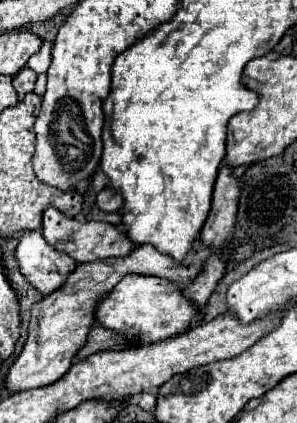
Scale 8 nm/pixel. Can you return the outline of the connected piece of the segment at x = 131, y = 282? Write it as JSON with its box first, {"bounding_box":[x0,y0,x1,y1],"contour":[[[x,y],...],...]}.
{"bounding_box":[94,273,202,345],"contour":[[[134,273],[122,277],[120,283],[100,299],[94,317],[102,327],[110,331],[120,331],[120,335],[136,345],[164,341],[166,337],[184,333],[192,323],[202,319],[200,311],[196,311],[192,303],[184,299],[182,289],[176,287],[172,281]]]}

